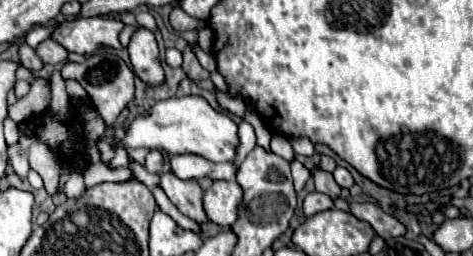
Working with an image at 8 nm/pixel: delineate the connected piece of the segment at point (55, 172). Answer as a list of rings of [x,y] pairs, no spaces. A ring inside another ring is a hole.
[[[35,139],[29,147],[29,165],[31,169],[35,169],[49,195],[57,193],[57,181],[59,181],[59,159],[57,155],[53,155],[53,151],[49,151],[49,147],[45,147],[45,143],[41,143],[41,139]]]

